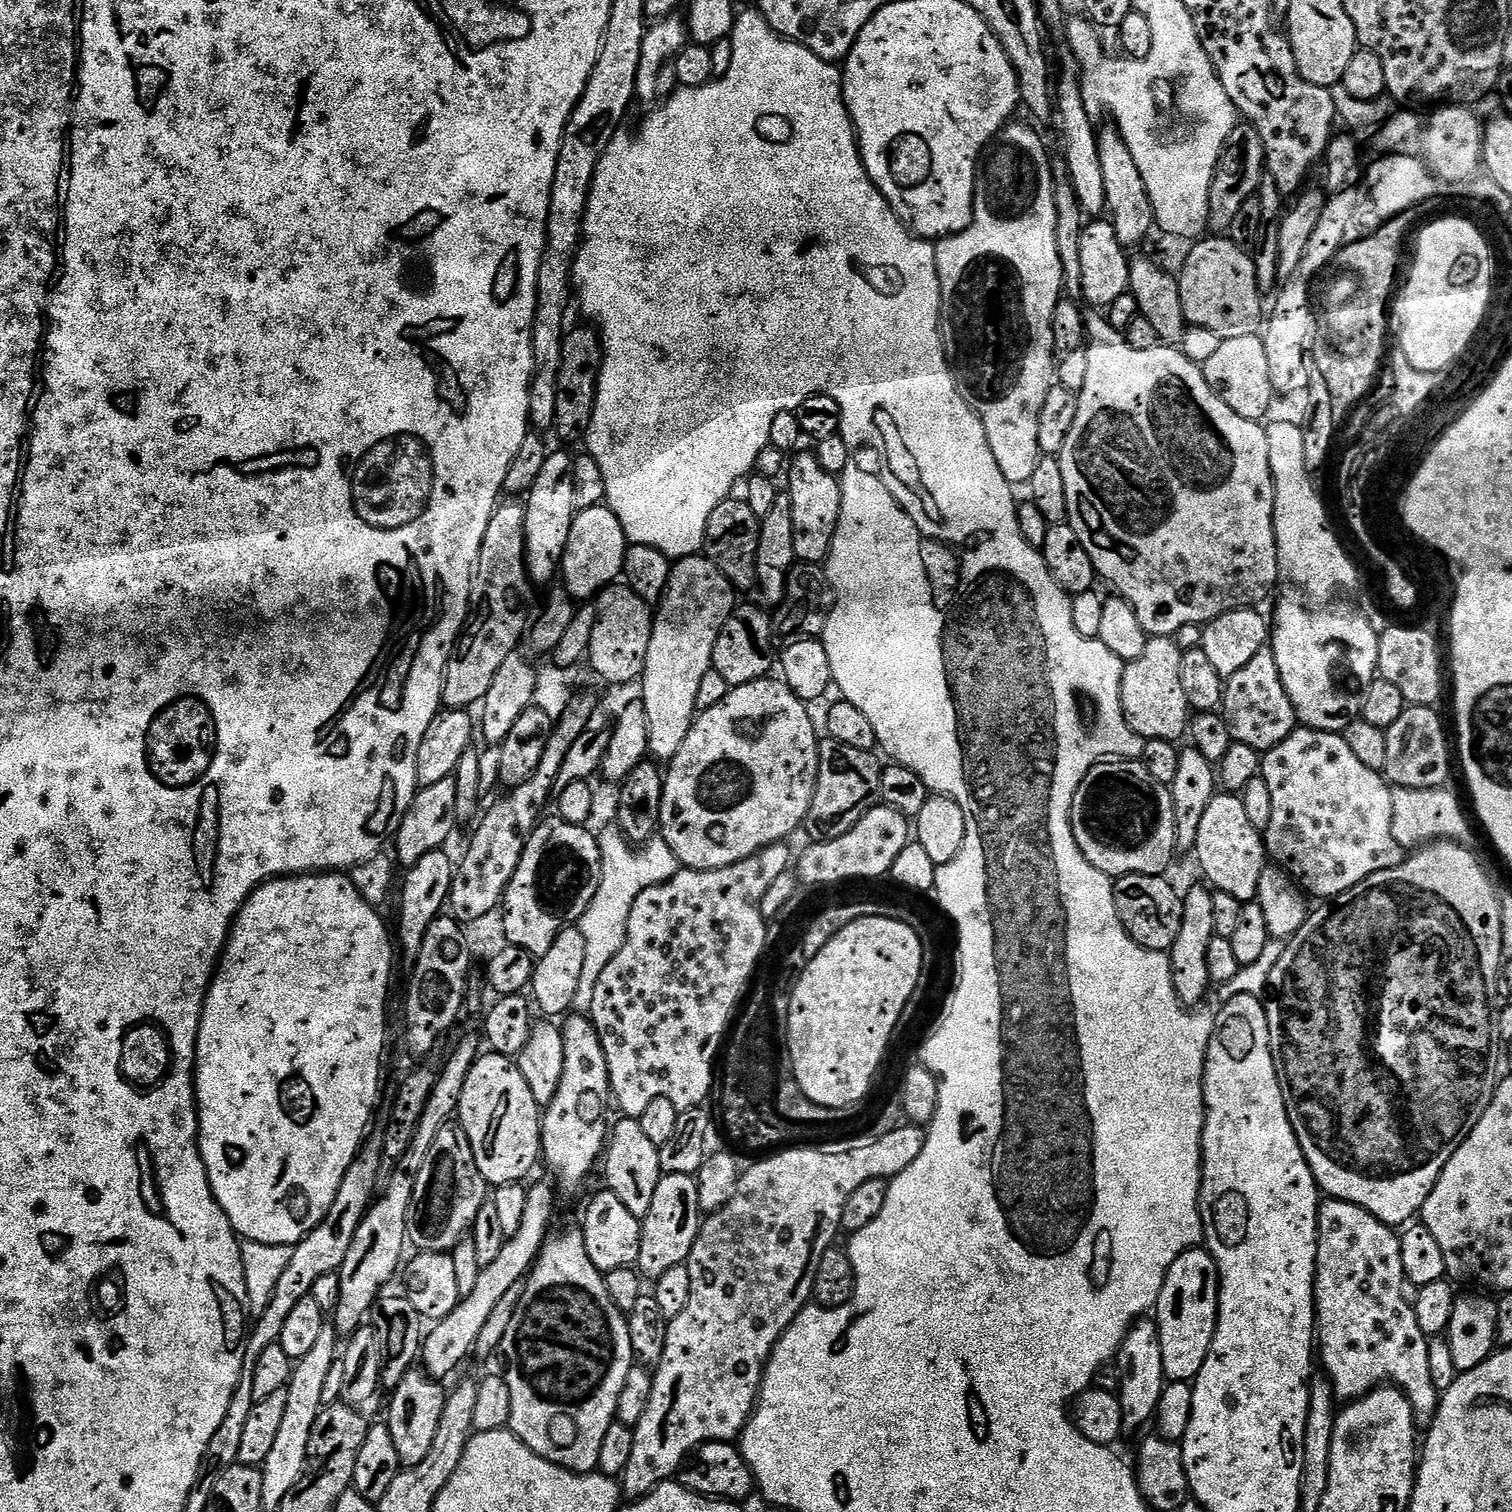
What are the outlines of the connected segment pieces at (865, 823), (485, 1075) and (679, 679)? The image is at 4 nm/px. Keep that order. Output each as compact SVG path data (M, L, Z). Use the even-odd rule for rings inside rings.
M887 806L872 808L855 826L846 830L842 838L830 842L809 843L804 853L799 853L794 872L799 883L840 884L843 880L872 880L875 876L887 877L894 866L894 858L910 842L910 820L898 810Z
M491 1050L477 1056L470 1074L466 1074L466 1086L462 1086L458 1123L470 1138L474 1162L478 1162L478 1170L489 1186L527 1181L532 1167L541 1163L541 1119L542 1105L534 1102L534 1094L530 1094L530 1086L526 1086L526 1078L522 1078L520 1065L513 1057Z
M683 556L673 563L668 589L654 612L650 650L642 677L648 750L657 761L672 760L682 750L686 734L690 734L692 721L698 715L698 690L703 676L712 668L714 642L718 642L722 626L726 626L732 609L737 607L736 596L737 589L707 556Z

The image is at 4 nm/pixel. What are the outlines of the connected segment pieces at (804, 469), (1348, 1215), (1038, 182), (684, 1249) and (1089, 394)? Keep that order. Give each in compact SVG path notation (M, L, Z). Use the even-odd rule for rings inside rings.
M811 451L803 452L793 455L786 468L786 495L790 498L790 514L794 517L794 554L797 561L823 565L827 561L828 551L832 548L832 539L840 521L840 481L822 470L815 454Z
M1325 1199L1320 1206L1320 1241L1318 1242L1318 1258L1316 1259L1316 1326L1318 1329L1318 1358L1324 1362L1323 1371L1332 1382L1332 1389L1337 1401L1351 1402L1360 1400L1376 1388L1391 1386L1399 1388L1408 1395L1408 1400L1416 1411L1417 1425L1427 1426L1436 1417L1436 1408L1440 1405L1441 1393L1434 1386L1434 1378L1430 1378L1430 1354L1428 1353L1429 1337L1422 1334L1422 1326L1418 1326L1418 1318L1414 1314L1412 1304L1404 1297L1406 1281L1402 1270L1402 1250L1400 1236L1389 1225L1383 1224L1374 1214L1362 1210L1362 1206L1354 1206L1345 1200Z
M1009 122L1000 129L983 157L982 167L979 169L976 181L970 226L966 226L966 230L962 230L958 234L945 236L935 245L935 250L936 269L940 279L940 336L944 339L944 352L948 355L948 362L952 365L952 376L956 379L956 385L962 398L975 410L986 430L986 442L990 442L990 451L994 454L994 462L998 462L998 470L1002 470L1002 478L1006 478L1006 482L1010 485L1024 486L1034 474L1042 455L1038 446L1038 426L1042 418L1042 406L1046 406L1046 394L1050 394L1056 380L1057 365L1054 361L1057 359L1058 353L1054 346L1052 323L1054 322L1054 310L1062 299L1062 289L1065 287L1066 277L1062 258L1058 254L1056 207L1054 206L1056 183L1052 177L1053 157L1048 156L1048 148L1044 145L1043 138L1035 132L1037 129L1031 123L1028 123L1029 125L1016 123Z
M664 1174L654 1190L654 1203L642 1217L640 1226L640 1258L638 1271L641 1277L655 1282L666 1270L687 1261L690 1250L700 1233L702 1213L696 1176Z
M1089 315L1086 320L1086 386L1082 386L1078 394L1078 418L1074 418L1074 430L1070 430L1066 446L1062 446L1058 457L1066 485L1067 523L1071 524L1074 534L1078 534L1078 542L1086 546L1086 554L1090 554L1090 562L1094 562L1097 577L1116 587L1115 595L1126 600L1134 614L1138 614L1138 622L1142 622L1149 637L1175 637L1182 626L1205 626L1224 612L1239 608L1255 609L1271 594L1276 580L1281 579L1274 534L1276 483L1270 470L1267 427L1255 420L1242 418L1242 414L1234 414L1234 410L1230 410L1230 406L1226 406L1226 402L1222 402L1220 395L1212 389L1210 382L1206 382L1203 367L1186 358L1179 347L1134 350L1126 342L1123 332L1114 330L1103 315L1092 315L1096 316Z

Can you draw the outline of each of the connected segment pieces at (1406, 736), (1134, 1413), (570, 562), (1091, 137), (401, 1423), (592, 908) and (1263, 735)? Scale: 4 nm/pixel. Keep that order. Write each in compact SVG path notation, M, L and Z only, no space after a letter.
M1432 706L1405 707L1402 718L1386 730L1386 766L1383 777L1389 785L1410 790L1443 788L1454 768L1454 756L1448 753L1444 720Z
M1141 1318L1133 1324L1118 1353L1120 1369L1120 1388L1118 1395L1122 1406L1125 1431L1133 1432L1140 1424L1159 1409L1160 1399L1166 1387L1166 1377L1162 1366L1162 1346L1160 1331L1156 1329L1155 1319Z
M595 504L593 508L579 509L570 526L570 542L566 542L562 565L562 584L573 601L591 601L605 588L615 585L624 570L624 550L627 547L629 542L622 530L622 522L618 522L607 506Z
M1067 58L1058 66L1058 87L1055 89L1054 110L1058 115L1058 124L1060 120L1060 136L1064 139L1064 153L1062 159L1068 167L1068 181L1074 186L1074 194L1080 203L1081 213L1088 218L1096 218L1107 209L1106 202L1106 185L1104 175L1102 175L1102 162L1098 158L1098 128L1094 123L1093 116L1086 110L1086 102L1082 98L1082 90L1080 89L1080 69L1075 59Z
M409 1370L399 1382L396 1389L390 1392L392 1401L388 1404L386 1423L390 1430L390 1438L398 1450L398 1458L404 1468L413 1468L426 1458L430 1446L434 1442L434 1434L438 1430L438 1422L442 1418L442 1410L448 1397L439 1379L433 1378L423 1370Z
M609 826L598 832L600 853L602 854L602 874L600 885L588 908L581 914L578 927L582 938L586 938L586 958L582 969L582 979L578 985L578 994L574 994L573 1009L584 1014L594 1002L594 986L598 982L598 974L606 970L610 958L622 950L626 942L626 926L630 922L630 906L634 906L634 898L642 894L650 886L658 886L679 872L682 865L679 858L672 853L670 846L662 838L653 838L647 844L636 847L625 840L619 828Z
M1265 646L1242 670L1226 680L1222 715L1232 731L1235 743L1245 744L1263 754L1278 746L1298 727L1296 711L1282 684L1282 674L1278 672L1278 662L1271 647Z

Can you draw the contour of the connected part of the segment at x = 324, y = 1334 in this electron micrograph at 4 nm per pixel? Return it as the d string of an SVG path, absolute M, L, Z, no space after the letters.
M325 1326L315 1339L314 1346L303 1358L295 1361L292 1376L286 1385L286 1414L283 1415L282 1426L279 1427L278 1434L274 1437L274 1446L270 1449L270 1454L266 1454L262 1465L265 1493L289 1492L294 1482L298 1482L298 1478L304 1472L304 1458L306 1446L310 1440L310 1430L325 1403L324 1386L330 1379L338 1360L336 1340L338 1341L337 1333L331 1327Z

